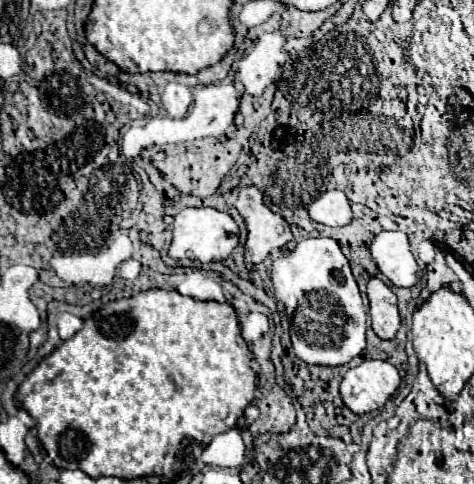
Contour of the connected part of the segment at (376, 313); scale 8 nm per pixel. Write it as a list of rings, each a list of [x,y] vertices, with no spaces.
[[[371,278],[367,284],[367,298],[369,298],[369,314],[371,326],[381,340],[395,338],[401,318],[397,310],[397,296],[385,286],[379,278]]]

